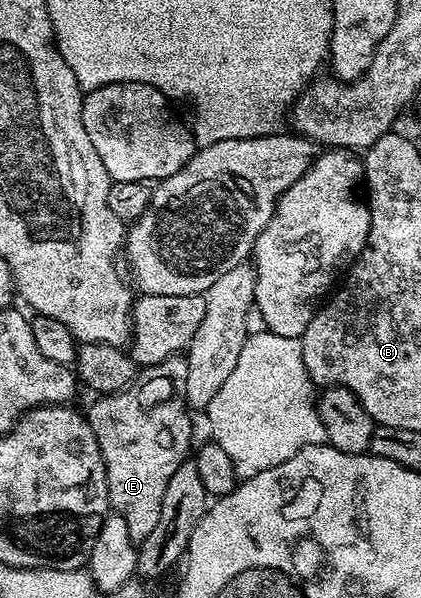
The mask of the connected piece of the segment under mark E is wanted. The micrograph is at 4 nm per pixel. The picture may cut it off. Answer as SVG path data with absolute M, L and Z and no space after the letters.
M184 355L172 356L150 368L141 368L129 387L113 395L102 395L87 408L89 425L99 442L107 470L109 507L123 518L123 522L127 522L127 530L135 542L145 540L147 534L155 530L159 522L159 510L163 506L163 494L167 494L167 482L171 482L171 474L175 474L175 470L179 470L181 463L190 455L193 424L189 421L190 413L184 401L188 369L189 361Z

